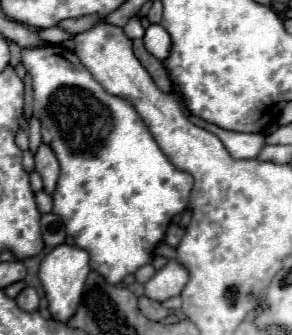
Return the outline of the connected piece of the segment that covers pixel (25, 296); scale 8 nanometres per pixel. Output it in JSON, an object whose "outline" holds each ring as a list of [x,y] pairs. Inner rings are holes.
{"outline":[[[26,287],[26,289],[22,289],[20,295],[16,297],[16,303],[18,303],[20,309],[24,309],[24,311],[38,311],[38,303],[40,303],[40,299],[38,299],[36,289],[34,289],[34,287]]]}

